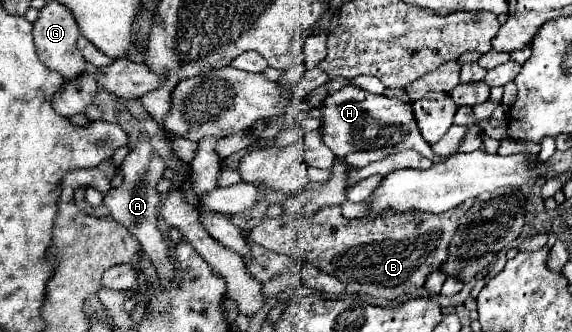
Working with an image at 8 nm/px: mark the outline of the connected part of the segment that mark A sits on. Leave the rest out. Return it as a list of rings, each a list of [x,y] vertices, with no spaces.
[[[140,134],[138,136],[138,146],[134,146],[132,152],[122,162],[122,172],[124,172],[122,186],[120,188],[110,188],[104,194],[104,204],[108,206],[112,218],[116,222],[120,222],[122,226],[126,226],[128,232],[132,236],[136,236],[136,240],[142,244],[142,250],[144,250],[146,258],[152,262],[158,278],[164,280],[164,282],[174,282],[176,280],[176,266],[174,266],[174,260],[170,258],[168,240],[164,238],[164,234],[158,228],[160,196],[158,196],[158,190],[156,190],[156,184],[162,178],[164,170],[166,170],[166,164],[158,156],[158,152],[152,148],[150,138],[146,134]]]

